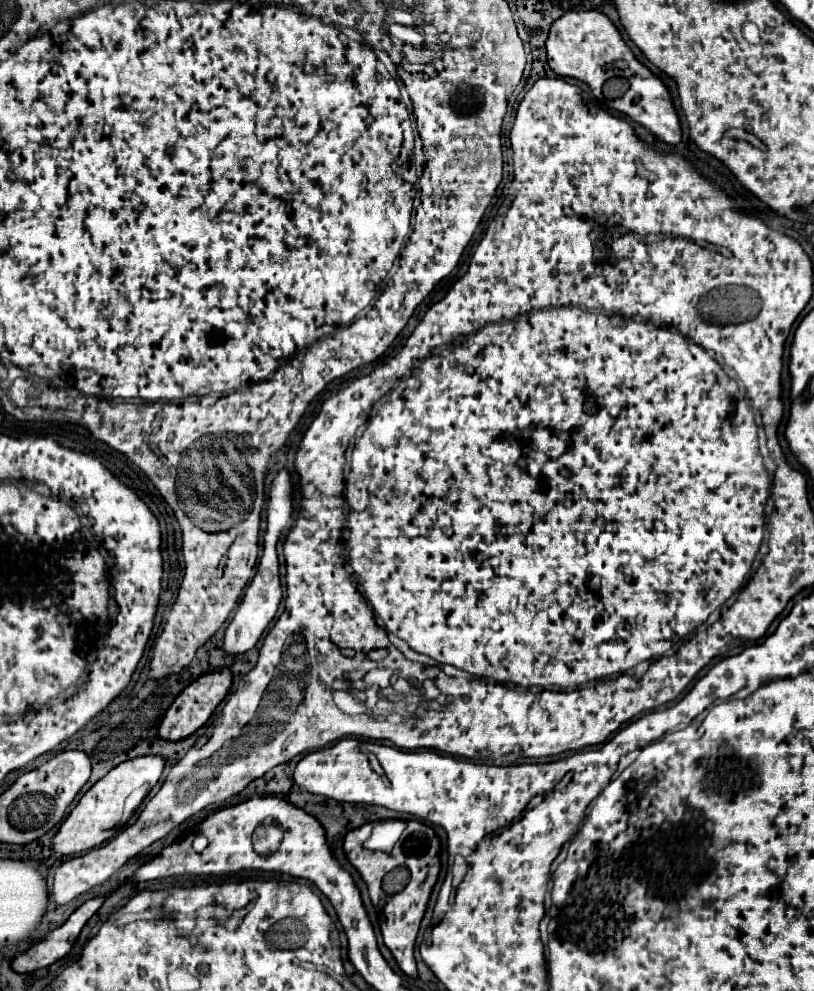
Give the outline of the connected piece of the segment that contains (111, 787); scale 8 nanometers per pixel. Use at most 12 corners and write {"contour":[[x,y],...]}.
{"contour":[[156,755],[116,765],[60,825],[50,847],[78,855],[112,839],[126,797],[158,783]]}

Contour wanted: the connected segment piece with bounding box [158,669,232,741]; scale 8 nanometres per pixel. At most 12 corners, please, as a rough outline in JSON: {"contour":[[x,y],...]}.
{"contour":[[228,669],[198,677],[158,727],[182,741],[210,719],[232,685]]}

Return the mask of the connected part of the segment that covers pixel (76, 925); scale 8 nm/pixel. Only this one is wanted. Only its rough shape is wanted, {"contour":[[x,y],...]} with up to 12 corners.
{"contour":[[88,899],[62,927],[12,959],[16,973],[32,973],[62,959],[86,921],[102,907]]}

